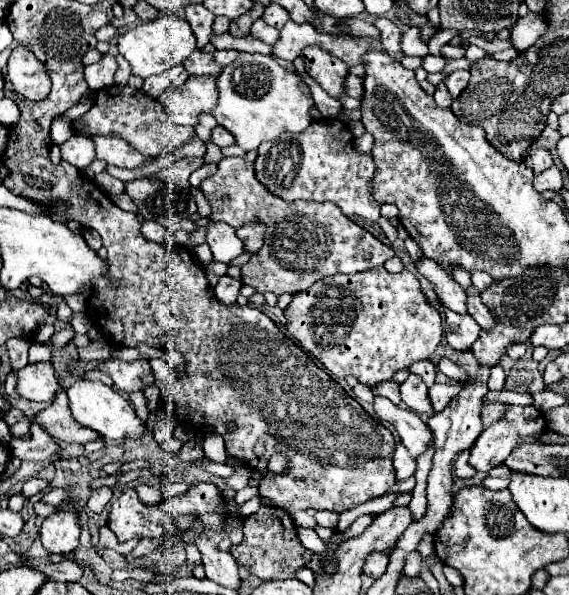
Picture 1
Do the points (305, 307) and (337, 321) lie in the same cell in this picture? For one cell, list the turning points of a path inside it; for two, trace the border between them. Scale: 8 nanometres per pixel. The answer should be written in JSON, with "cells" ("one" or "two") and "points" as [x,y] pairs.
{"cells":"one","points":[[313,300]]}

